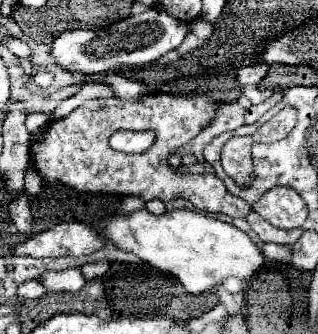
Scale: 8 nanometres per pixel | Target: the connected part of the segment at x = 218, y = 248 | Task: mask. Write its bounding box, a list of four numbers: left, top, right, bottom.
[103,209,265,295]

